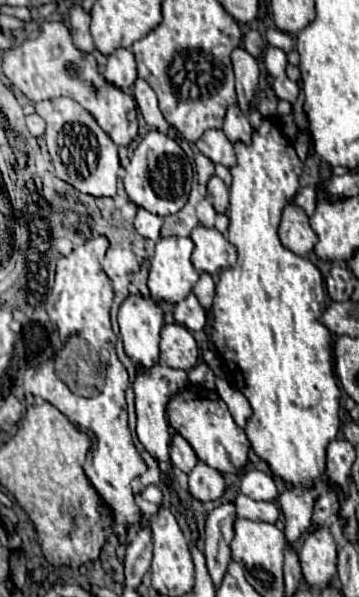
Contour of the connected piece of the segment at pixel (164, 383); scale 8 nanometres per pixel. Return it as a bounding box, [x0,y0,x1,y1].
[133,365,189,465]

